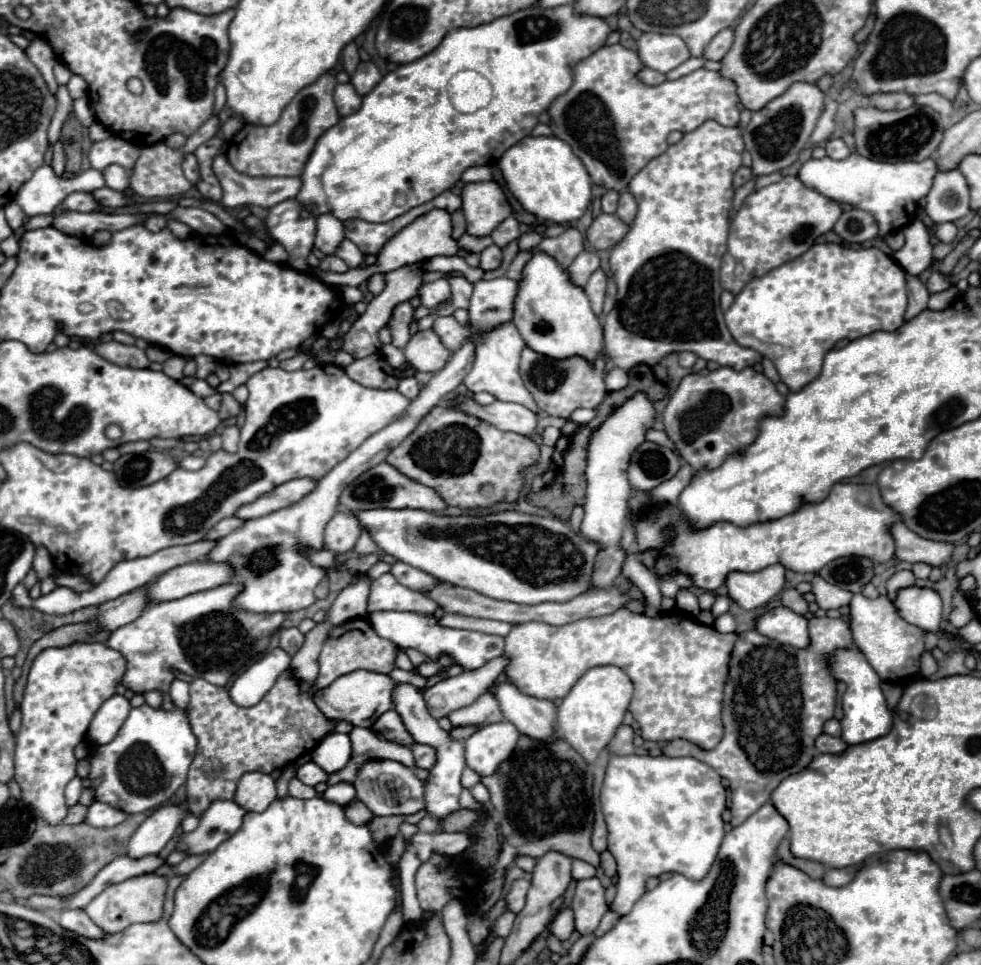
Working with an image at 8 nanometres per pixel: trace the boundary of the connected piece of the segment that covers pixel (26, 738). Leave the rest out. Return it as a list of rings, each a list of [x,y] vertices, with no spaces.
[[[76,642],[64,648],[46,648],[30,668],[20,704],[22,726],[16,736],[14,780],[22,788],[22,800],[38,810],[50,826],[62,824],[68,806],[80,800],[82,778],[76,776],[74,748],[86,738],[86,728],[96,710],[116,694],[116,686],[124,678],[124,666],[124,656],[104,644]]]

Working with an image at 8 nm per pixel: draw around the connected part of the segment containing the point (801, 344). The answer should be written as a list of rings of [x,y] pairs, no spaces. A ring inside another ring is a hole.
[[[816,244],[800,258],[778,266],[762,278],[754,278],[736,296],[734,304],[724,314],[728,330],[740,346],[752,348],[770,358],[780,374],[780,380],[792,390],[808,386],[812,378],[820,376],[824,354],[840,340],[856,340],[876,330],[896,330],[904,324],[904,312],[908,306],[906,296],[906,272],[894,258],[878,248],[852,250],[840,244]]]

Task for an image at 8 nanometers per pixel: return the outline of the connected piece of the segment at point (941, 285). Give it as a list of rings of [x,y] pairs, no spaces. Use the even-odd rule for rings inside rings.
[[[932,272],[932,276],[928,278],[928,292],[942,292],[942,290],[946,290],[946,288],[950,288],[950,282],[940,274],[940,272]]]

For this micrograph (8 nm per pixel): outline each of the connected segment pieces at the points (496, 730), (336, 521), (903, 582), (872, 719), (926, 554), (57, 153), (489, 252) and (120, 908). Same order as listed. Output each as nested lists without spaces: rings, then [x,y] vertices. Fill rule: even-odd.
[[[496,722],[480,728],[464,740],[466,764],[480,776],[490,776],[512,754],[518,738],[520,734],[512,722]]]
[[[336,512],[324,530],[324,546],[336,554],[344,554],[354,548],[360,532],[354,512]]]
[[[910,570],[896,572],[896,574],[888,580],[888,584],[886,584],[886,590],[888,590],[886,596],[888,596],[890,600],[896,600],[896,594],[898,594],[902,588],[910,588],[914,582],[916,582],[916,578],[914,578],[914,574],[912,574]]]
[[[858,648],[836,652],[832,660],[832,670],[834,670],[836,680],[846,682],[848,686],[848,692],[842,698],[844,718],[840,722],[844,742],[860,744],[860,742],[868,742],[868,740],[888,734],[888,730],[892,728],[892,712],[888,710],[886,698],[880,690],[880,676],[872,670],[872,666],[866,662],[862,652]]]
[[[902,522],[892,524],[892,538],[896,542],[896,558],[916,564],[916,562],[926,562],[930,566],[942,566],[948,564],[952,556],[952,544],[946,542],[934,542],[920,538],[912,530],[908,530]]]
[[[60,142],[54,144],[54,156],[52,156],[52,170],[56,170],[56,174],[64,174],[64,148]]]
[[[492,244],[492,246],[488,246],[486,250],[480,252],[480,268],[484,272],[496,270],[500,266],[500,262],[502,262],[502,252],[500,252],[500,248],[496,244]]]
[[[142,874],[130,880],[124,880],[120,884],[108,886],[102,894],[98,894],[86,908],[84,912],[90,916],[90,920],[102,928],[106,934],[116,934],[120,930],[126,930],[134,922],[158,922],[164,914],[164,900],[166,900],[166,888],[168,888],[168,878],[164,876],[152,876],[152,874]]]

